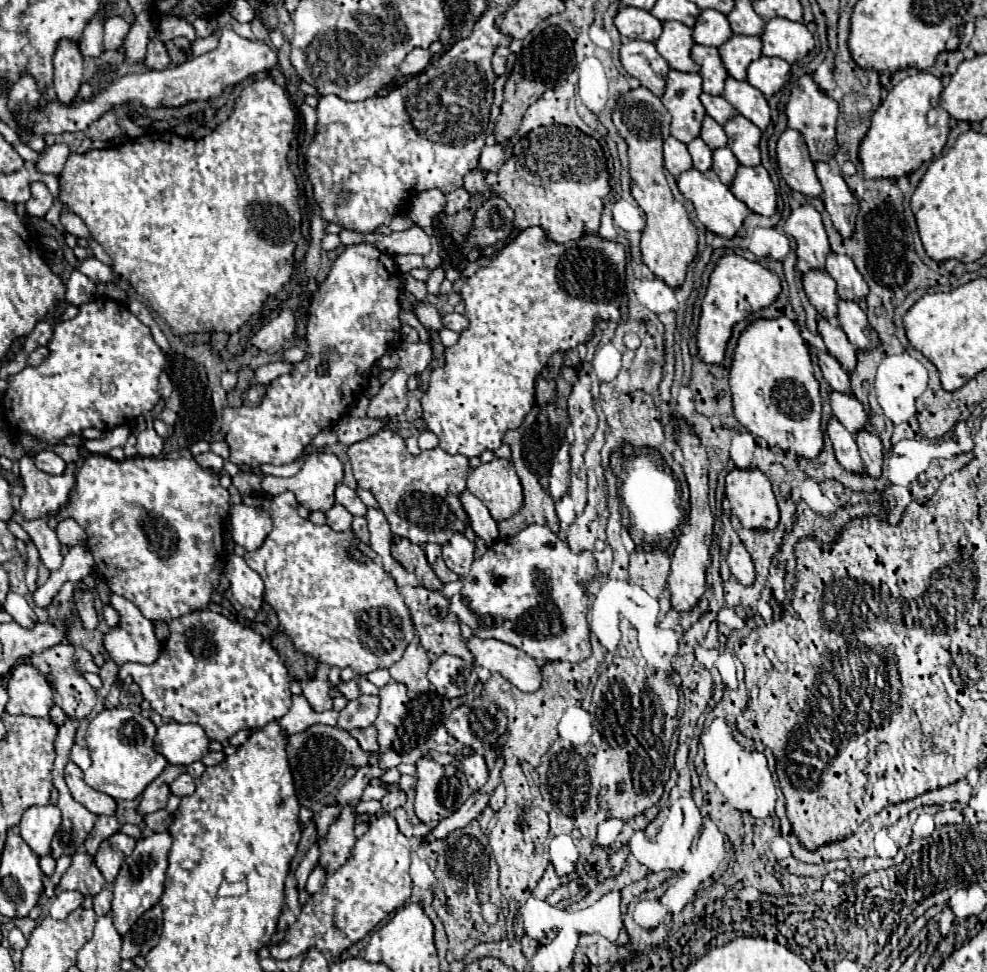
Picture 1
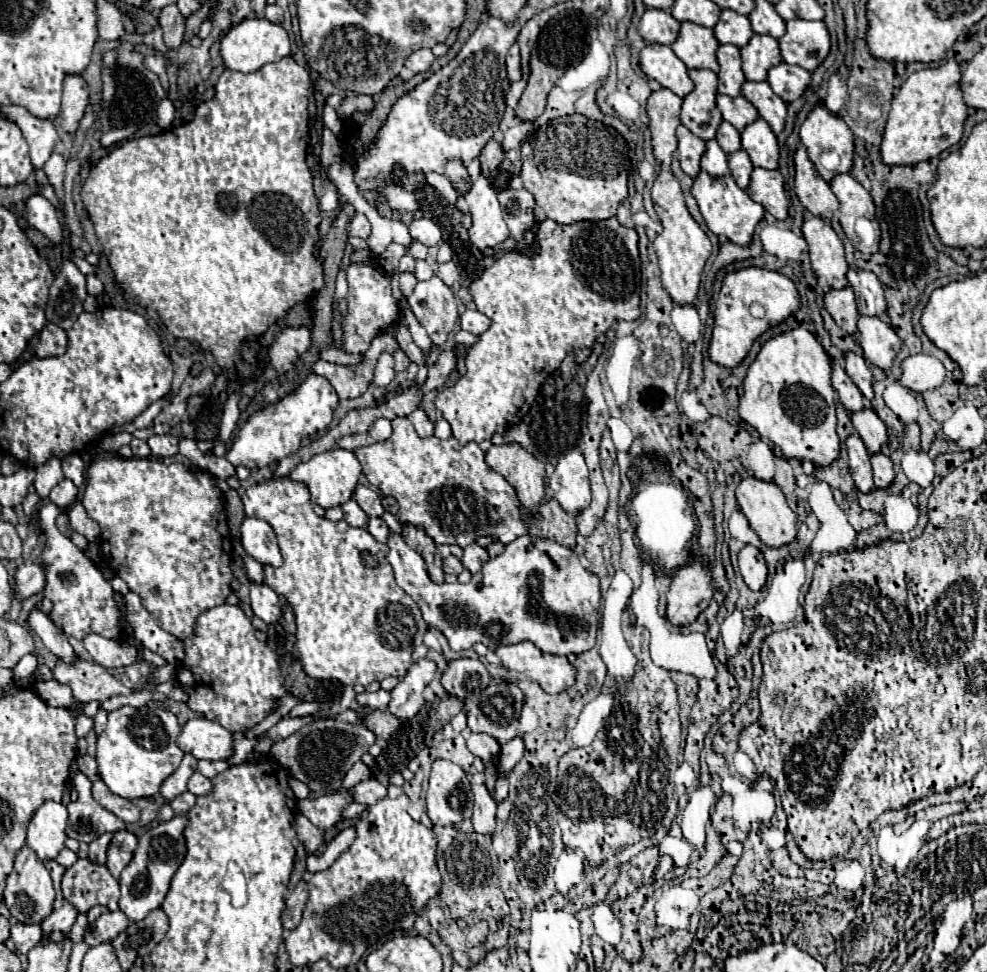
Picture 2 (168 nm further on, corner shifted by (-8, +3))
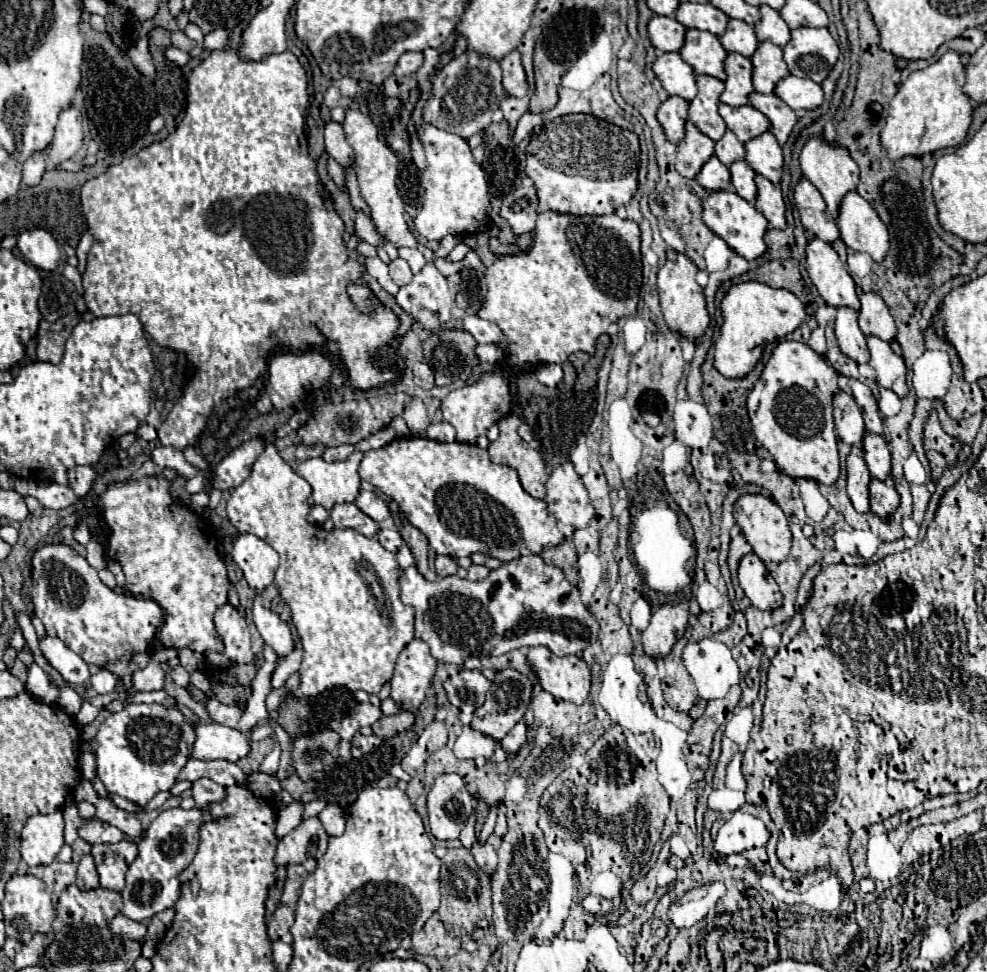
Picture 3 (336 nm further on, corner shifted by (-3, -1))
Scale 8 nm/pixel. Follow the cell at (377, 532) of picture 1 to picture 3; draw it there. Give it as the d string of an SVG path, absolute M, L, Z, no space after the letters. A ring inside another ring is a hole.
M539 555L517 557L505 561L499 569L493 569L483 581L459 579L457 575L427 581L417 567L401 569L399 573L401 601L415 609L415 637L425 641L431 655L443 663L461 665L467 657L491 657L503 655L513 649L525 647L547 647L553 655L581 655L599 635L599 623L589 607L583 605L579 589L571 585L563 571L551 563L545 563Z

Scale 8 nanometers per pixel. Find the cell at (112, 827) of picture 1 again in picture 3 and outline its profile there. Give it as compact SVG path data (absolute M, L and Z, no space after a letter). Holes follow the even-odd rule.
M91 853L83 855L81 861L79 861L77 885L79 885L79 889L95 889L99 885L99 875L97 875L95 861L93 861L93 855Z

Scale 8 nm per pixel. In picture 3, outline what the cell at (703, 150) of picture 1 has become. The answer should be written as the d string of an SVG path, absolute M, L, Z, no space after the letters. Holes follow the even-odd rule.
M713 155L699 171L699 175L695 177L695 181L709 189L709 191L719 191L719 189L727 189L729 183L731 183L731 175L729 175L729 169Z

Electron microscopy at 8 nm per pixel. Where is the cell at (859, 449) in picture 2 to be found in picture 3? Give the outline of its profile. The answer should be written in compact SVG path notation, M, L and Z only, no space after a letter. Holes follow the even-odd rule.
M851 453L847 457L847 493L859 513L869 511L869 481L871 475L863 457Z

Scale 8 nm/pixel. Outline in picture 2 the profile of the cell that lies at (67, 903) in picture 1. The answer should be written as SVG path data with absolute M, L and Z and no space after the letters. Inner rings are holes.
M64 903L60 909L54 909L52 911L52 915L46 919L46 921L42 921L42 945L46 945L46 941L50 941L50 933L52 931L62 931L62 933L68 933L70 931L70 927L72 927L72 923L74 923L74 919L76 919L76 915L78 915L78 911L70 905L70 903Z

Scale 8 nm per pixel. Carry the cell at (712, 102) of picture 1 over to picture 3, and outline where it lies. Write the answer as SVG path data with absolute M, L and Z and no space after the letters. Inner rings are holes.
M721 103L719 115L727 123L727 129L731 129L737 135L737 139L743 143L769 129L769 119L751 105L731 107L731 105Z

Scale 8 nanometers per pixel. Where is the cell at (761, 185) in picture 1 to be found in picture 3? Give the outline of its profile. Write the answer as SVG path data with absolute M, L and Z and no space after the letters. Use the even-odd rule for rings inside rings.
M757 175L757 201L755 207L765 215L771 227L785 229L785 201L781 195L781 187L771 183L767 177Z

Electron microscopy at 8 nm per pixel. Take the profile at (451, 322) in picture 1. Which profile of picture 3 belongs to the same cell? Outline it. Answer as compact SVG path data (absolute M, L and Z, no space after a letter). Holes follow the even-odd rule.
M467 315L463 319L463 331L471 333L477 343L501 343L501 329L477 315Z

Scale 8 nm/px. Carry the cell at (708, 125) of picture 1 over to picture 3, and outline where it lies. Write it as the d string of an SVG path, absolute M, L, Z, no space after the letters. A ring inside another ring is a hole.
M727 131L727 133L715 143L715 155L719 157L719 161L721 161L723 165L729 167L733 161L745 157L745 149L743 149L743 143L735 137L735 133L733 133L733 131Z

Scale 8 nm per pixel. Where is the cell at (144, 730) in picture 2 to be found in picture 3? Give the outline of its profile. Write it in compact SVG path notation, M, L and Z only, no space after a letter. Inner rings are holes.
M129 705L127 709L119 713L111 713L105 723L101 725L99 733L95 735L97 741L97 775L103 781L107 793L111 795L121 795L129 801L135 801L139 805L147 805L155 793L159 791L169 791L175 785L177 773L183 769L183 765L189 759L189 749L193 745L193 727L185 723L183 715L165 705Z

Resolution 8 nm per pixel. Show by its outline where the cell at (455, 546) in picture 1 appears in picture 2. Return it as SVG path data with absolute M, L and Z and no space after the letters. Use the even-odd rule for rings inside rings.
M472 543L470 547L464 549L464 557L462 557L462 565L470 571L470 573L478 573L482 569L482 565L490 559L488 551L482 549L480 545Z

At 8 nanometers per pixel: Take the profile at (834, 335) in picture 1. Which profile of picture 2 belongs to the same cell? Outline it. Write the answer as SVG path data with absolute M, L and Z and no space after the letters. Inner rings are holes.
M846 353L844 357L844 367L848 377L856 383L856 387L862 391L862 395L872 401L874 399L874 391L872 391L872 371L866 365L864 357L854 355L854 353Z

